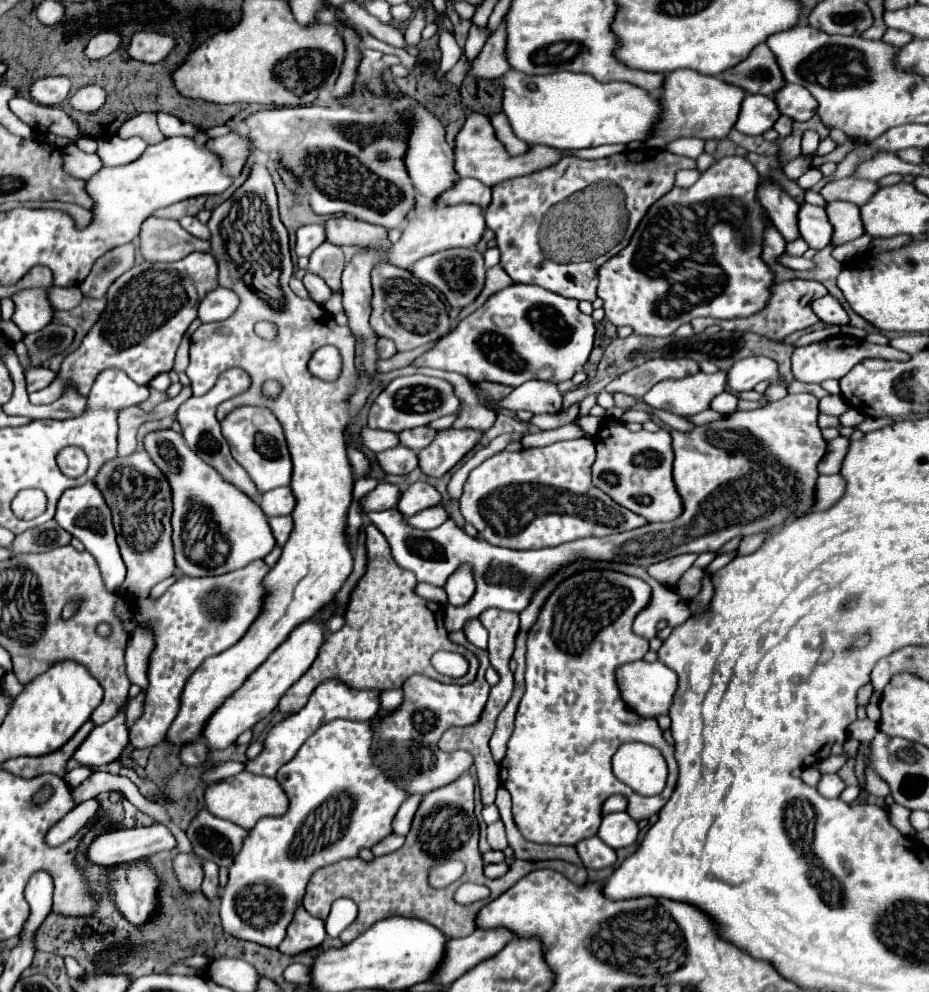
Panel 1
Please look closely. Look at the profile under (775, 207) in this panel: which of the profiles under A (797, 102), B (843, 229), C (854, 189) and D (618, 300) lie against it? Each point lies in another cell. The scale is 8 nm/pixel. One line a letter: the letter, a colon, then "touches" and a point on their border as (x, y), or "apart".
A: apart
B: apart
C: apart
D: touches (757, 188)

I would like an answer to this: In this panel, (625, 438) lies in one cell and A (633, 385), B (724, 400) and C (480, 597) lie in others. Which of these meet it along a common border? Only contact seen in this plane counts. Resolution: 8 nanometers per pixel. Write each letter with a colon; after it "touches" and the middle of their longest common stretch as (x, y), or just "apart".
A: apart
B: apart
C: touches (674, 485)

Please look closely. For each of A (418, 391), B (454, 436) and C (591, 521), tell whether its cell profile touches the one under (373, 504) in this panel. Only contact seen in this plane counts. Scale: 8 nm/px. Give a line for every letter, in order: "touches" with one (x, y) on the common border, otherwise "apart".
A: apart
B: apart
C: apart

